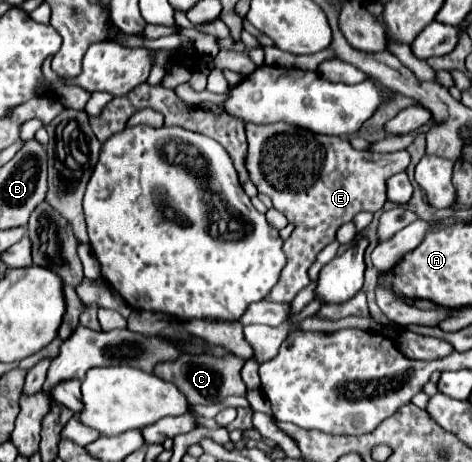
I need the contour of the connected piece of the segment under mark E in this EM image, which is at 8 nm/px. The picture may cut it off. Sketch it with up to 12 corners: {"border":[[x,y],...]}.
{"border":[[247,123],[247,171],[295,225],[267,295],[291,303],[337,229],[383,207],[405,149]]}

